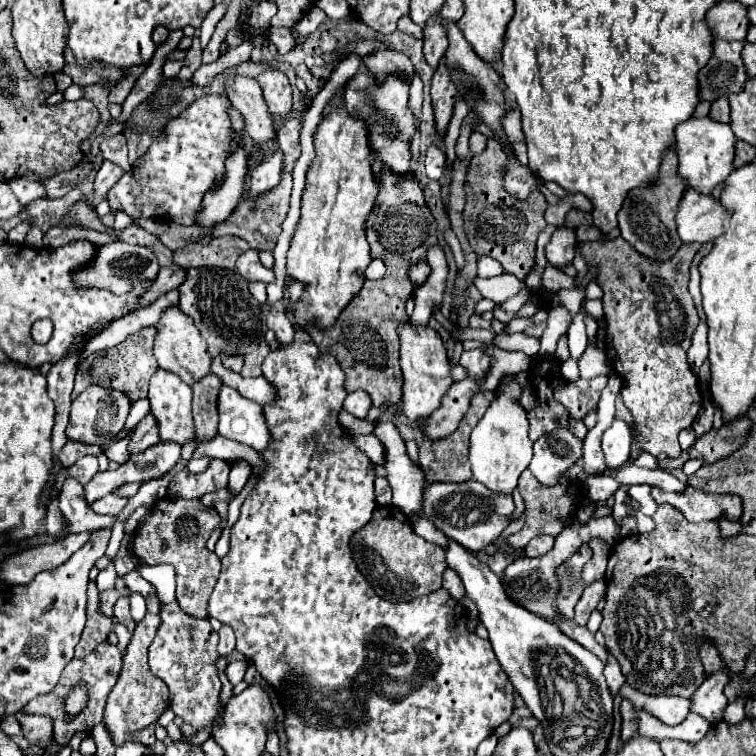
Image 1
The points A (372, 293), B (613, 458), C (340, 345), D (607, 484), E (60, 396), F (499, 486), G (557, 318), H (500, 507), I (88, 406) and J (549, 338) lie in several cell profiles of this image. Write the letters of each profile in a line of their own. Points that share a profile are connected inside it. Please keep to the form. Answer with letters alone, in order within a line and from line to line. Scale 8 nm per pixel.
A C
B
D
E
F
G J
H
I

